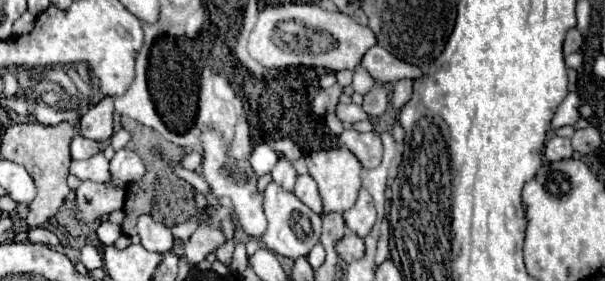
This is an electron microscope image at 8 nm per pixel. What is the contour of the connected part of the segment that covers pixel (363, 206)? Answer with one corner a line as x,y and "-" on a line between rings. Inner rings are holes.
365,188
359,190
359,198
357,198
355,206
343,212
343,220
345,220
345,226
351,232
355,232
359,238
363,238
371,232
371,228
375,224
375,206

